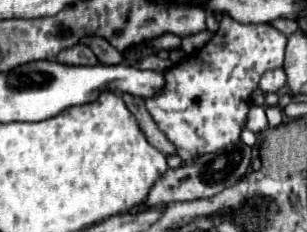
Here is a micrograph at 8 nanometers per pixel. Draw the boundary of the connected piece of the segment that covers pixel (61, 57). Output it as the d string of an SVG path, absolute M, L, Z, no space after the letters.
M74 45L70 49L60 51L56 55L56 61L64 63L64 65L96 65L98 57L92 53L90 47L86 47L86 45Z

